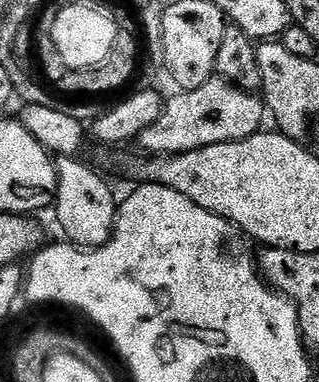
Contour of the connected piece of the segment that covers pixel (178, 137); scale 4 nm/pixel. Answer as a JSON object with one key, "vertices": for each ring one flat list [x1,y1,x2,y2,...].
{"vertices":[[212,78,196,88,176,91,176,96,172,100,168,99,163,106,161,118,153,122,141,133,138,138,138,147,144,148,144,153,151,156,176,156,185,154,189,150,201,150,205,146,217,146,225,142,237,142,250,136,264,127,263,116,265,120,265,104,262,99,254,92,246,92,243,88,238,88,236,84,230,84,228,80,222,78]]}

